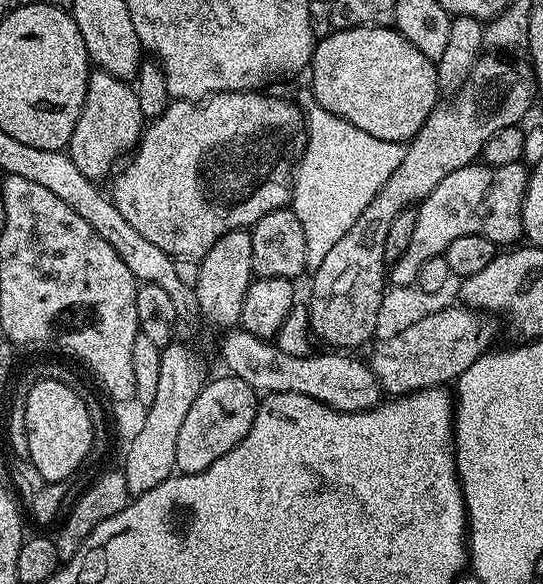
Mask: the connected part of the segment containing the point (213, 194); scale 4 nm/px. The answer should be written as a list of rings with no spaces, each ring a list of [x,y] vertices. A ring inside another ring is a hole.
[[[257,89],[219,91],[200,102],[179,99],[142,130],[130,163],[120,168],[121,175],[112,176],[111,198],[115,209],[151,245],[159,245],[168,255],[197,261],[219,237],[252,228],[267,213],[290,206],[293,177],[305,152],[305,111],[277,95],[261,94],[265,93]]]

